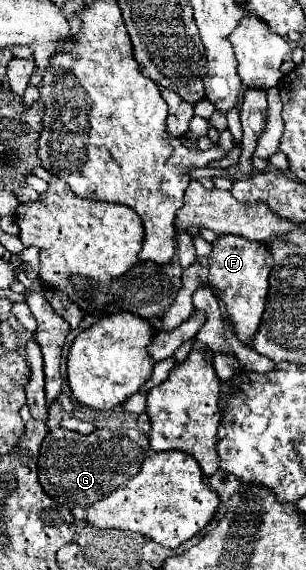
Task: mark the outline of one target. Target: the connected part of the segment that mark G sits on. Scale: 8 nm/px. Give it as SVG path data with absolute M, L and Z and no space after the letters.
M65 429L51 431L43 445L39 457L39 483L49 497L61 505L69 505L77 519L89 521L101 529L125 529L141 533L155 543L169 549L177 549L187 539L195 537L219 511L217 491L205 483L201 467L197 461L183 451L163 451L155 453L149 445L145 433L139 439L129 439L125 435L101 435L93 431L89 435L79 435Z

